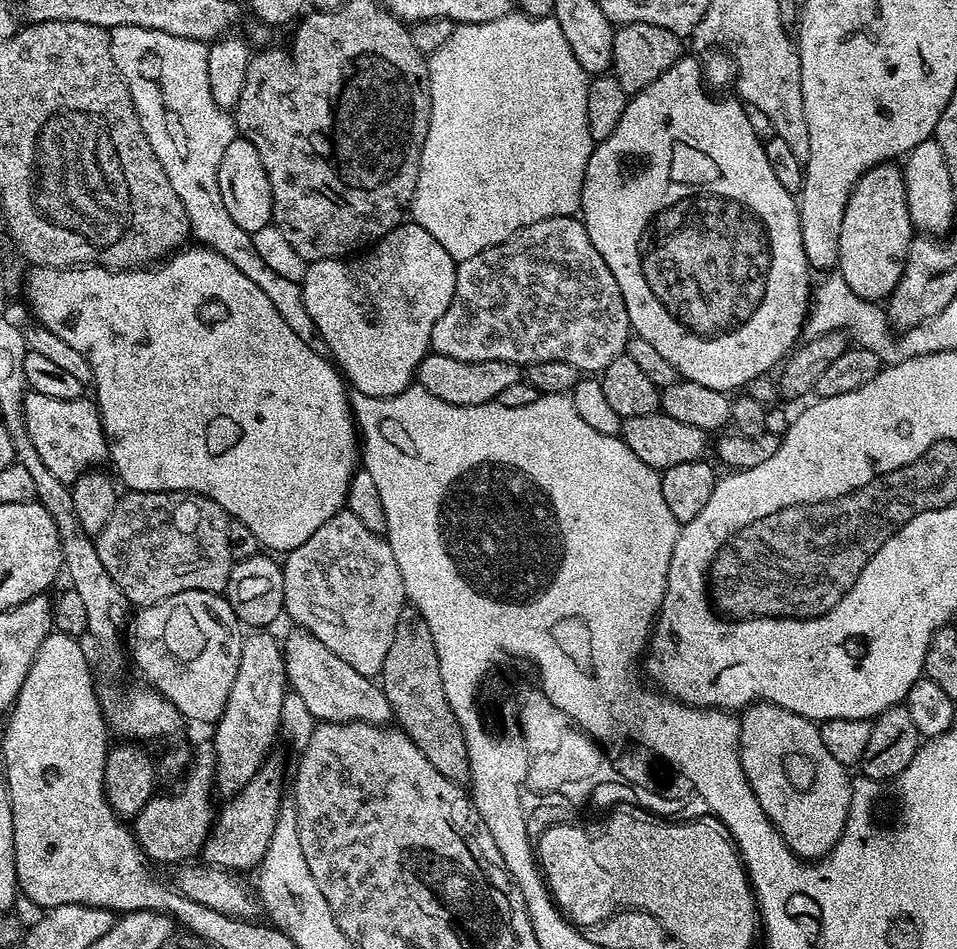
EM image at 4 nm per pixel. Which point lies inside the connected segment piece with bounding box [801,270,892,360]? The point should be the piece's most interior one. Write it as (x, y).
(834, 306)

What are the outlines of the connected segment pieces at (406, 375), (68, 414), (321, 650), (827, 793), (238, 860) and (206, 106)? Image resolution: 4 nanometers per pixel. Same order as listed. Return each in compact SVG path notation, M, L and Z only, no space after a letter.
M401 222L364 254L364 260L356 254L351 258L311 261L302 281L304 302L343 379L355 391L386 398L406 390L413 383L416 368L429 355L432 330L454 296L457 261L415 222Z
M29 391L24 398L24 421L38 450L38 458L46 462L46 470L63 484L71 485L80 473L95 469L108 460L108 443L100 424L100 409L91 399L63 400L46 398L46 394Z
M293 627L291 631L282 640L287 687L302 698L306 710L310 710L317 721L364 720L367 724L387 725L393 719L390 702L373 677L358 674L354 666L342 662L334 650L326 650L326 646L304 628Z
M757 702L748 705L739 713L740 721L740 761L742 770L762 806L766 818L770 818L778 834L786 842L790 851L812 862L824 856L838 842L846 826L852 797L852 780L849 769L830 755L822 743L819 727L805 716L794 714L777 704Z
M275 754L269 755L260 764L260 769L236 795L227 801L224 809L219 809L214 830L208 833L208 840L202 849L205 864L231 870L241 874L247 868L259 869L264 861L266 850L270 846L270 837L274 835L274 826L278 822L280 805L286 800L286 780L284 784L284 760Z
M123 24L111 29L110 54L130 90L146 142L150 142L150 150L154 150L158 162L162 162L162 170L166 170L166 178L170 178L170 186L174 186L174 194L178 194L178 198L196 196L196 188L204 192L204 172L208 172L208 176L218 176L222 154L238 136L233 113L220 108L210 94L210 82L206 78L208 44L202 40L178 38L162 30Z

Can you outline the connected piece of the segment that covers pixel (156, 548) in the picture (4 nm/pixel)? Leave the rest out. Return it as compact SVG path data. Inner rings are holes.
M128 490L117 499L106 526L102 526L102 530L94 538L98 558L102 558L102 566L106 566L106 574L110 574L110 578L114 578L114 586L118 586L118 590L123 594L125 601L129 605L136 604L137 609L148 608L152 604L162 602L166 598L186 590L202 590L203 592L220 594L228 585L230 570L234 563L230 548L226 542L226 526L229 519L228 513L224 511L222 506L218 506L218 502L214 502L208 496L201 496L199 492L133 492Z

